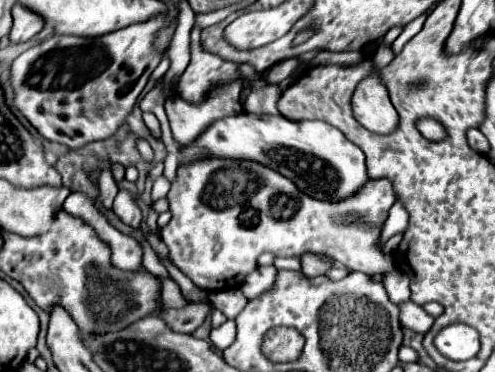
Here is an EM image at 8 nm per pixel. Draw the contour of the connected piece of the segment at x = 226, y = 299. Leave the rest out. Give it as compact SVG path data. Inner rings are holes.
M228 289L228 291L210 293L210 303L216 309L220 309L228 319L234 319L246 307L248 299L242 295L240 289Z

